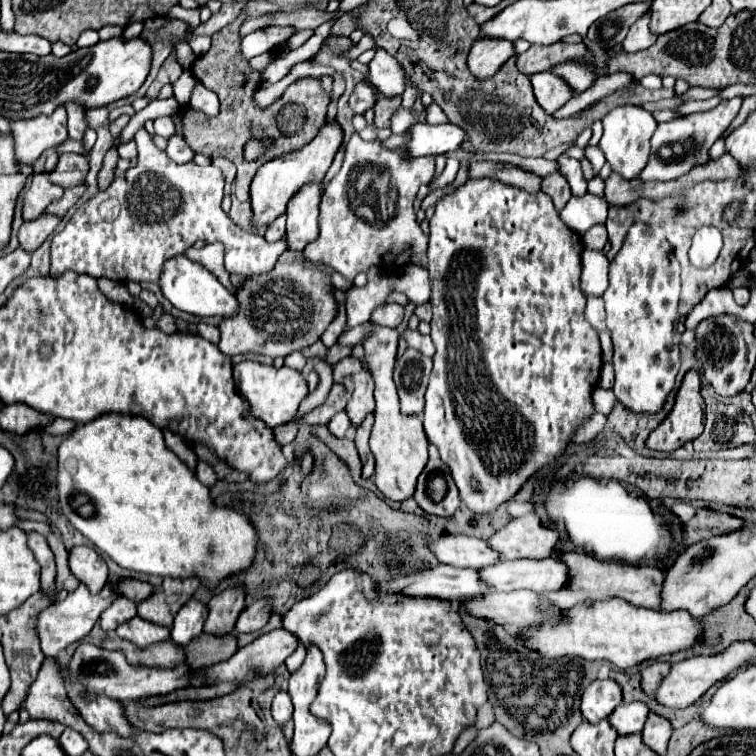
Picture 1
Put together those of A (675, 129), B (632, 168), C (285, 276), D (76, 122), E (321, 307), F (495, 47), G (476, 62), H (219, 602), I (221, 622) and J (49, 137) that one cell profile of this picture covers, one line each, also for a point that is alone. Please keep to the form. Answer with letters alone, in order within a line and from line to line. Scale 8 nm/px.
A
B
C E
D
F G
H I
J

